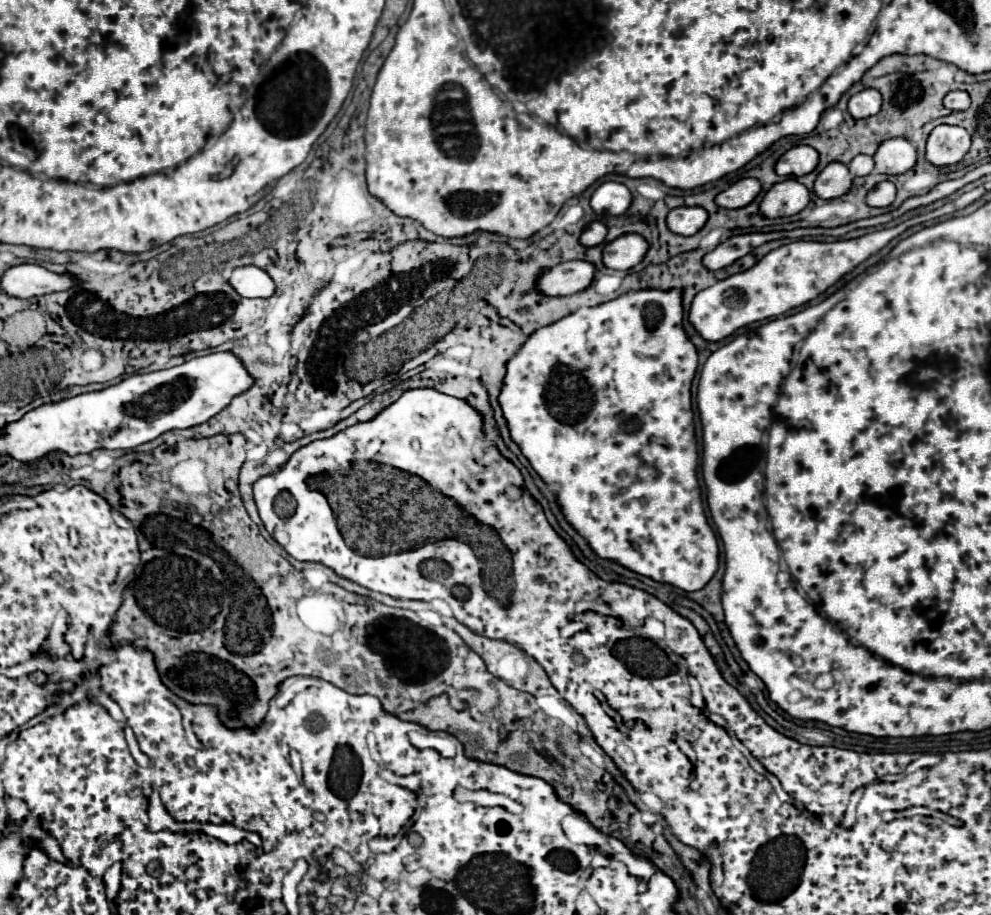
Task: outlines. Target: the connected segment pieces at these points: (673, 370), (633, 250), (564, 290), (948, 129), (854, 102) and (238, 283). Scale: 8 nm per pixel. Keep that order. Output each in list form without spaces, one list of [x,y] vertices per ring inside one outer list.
[[[678,289],[632,291],[596,307],[582,307],[576,313],[556,321],[554,325],[548,325],[546,329],[538,329],[536,333],[532,333],[524,347],[508,361],[506,367],[508,373],[504,379],[504,389],[500,393],[500,405],[508,421],[512,439],[518,443],[524,457],[532,463],[534,471],[546,483],[560,483],[558,503],[570,525],[604,559],[614,559],[640,575],[646,575],[660,583],[670,583],[684,591],[702,589],[718,569],[718,541],[706,521],[700,485],[696,477],[698,447],[694,437],[691,385],[698,367],[698,355],[696,347],[690,343],[682,329],[682,293],[678,293]]]
[[[638,233],[622,235],[604,247],[604,265],[610,269],[628,271],[644,259],[648,247],[648,241]]]
[[[566,261],[538,277],[538,289],[544,295],[572,295],[590,287],[594,271],[596,267],[590,261]]]
[[[938,125],[928,137],[926,159],[937,167],[960,162],[971,146],[971,135],[956,125]]]
[[[864,89],[856,95],[850,97],[848,101],[848,113],[854,119],[864,119],[864,117],[872,117],[880,111],[882,105],[882,95],[878,89]]]
[[[254,265],[234,269],[230,275],[230,285],[242,297],[264,297],[264,299],[268,299],[276,291],[272,277]]]

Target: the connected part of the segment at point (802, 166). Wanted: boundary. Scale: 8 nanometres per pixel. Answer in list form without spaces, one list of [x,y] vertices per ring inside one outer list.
[[[798,145],[798,147],[792,147],[790,151],[786,151],[780,157],[780,161],[776,163],[776,173],[778,175],[800,177],[800,175],[806,175],[806,173],[814,171],[818,161],[820,161],[820,155],[814,147]]]

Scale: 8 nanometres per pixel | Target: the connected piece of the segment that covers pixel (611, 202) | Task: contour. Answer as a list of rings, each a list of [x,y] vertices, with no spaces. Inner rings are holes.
[[[606,181],[594,191],[590,205],[598,215],[622,215],[630,207],[630,201],[632,193],[626,185],[616,181]]]

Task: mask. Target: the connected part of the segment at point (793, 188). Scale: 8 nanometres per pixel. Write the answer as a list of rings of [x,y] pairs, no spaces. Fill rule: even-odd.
[[[796,179],[776,183],[762,199],[760,211],[766,217],[790,217],[800,213],[810,203],[808,189]]]

